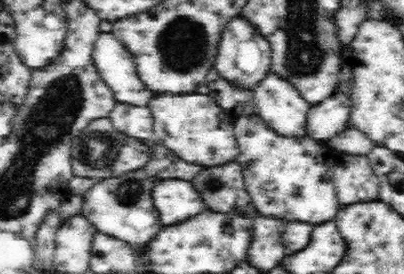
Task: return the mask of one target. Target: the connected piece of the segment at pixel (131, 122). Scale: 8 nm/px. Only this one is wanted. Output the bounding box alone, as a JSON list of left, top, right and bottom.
[108,103,153,140]

